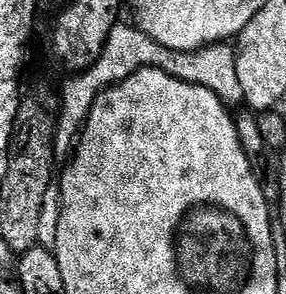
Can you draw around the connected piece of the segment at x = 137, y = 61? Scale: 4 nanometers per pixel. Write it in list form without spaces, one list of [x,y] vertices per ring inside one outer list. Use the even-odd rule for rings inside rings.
[[[120,23],[108,35],[108,43],[104,43],[104,51],[92,67],[81,70],[63,89],[60,89],[60,117],[58,134],[56,135],[56,153],[59,158],[66,159],[73,154],[76,142],[84,128],[83,122],[90,114],[90,108],[103,89],[128,79],[141,69],[162,69],[168,75],[180,79],[189,85],[199,85],[212,91],[227,107],[241,106],[245,95],[237,75],[238,54],[229,44],[219,43],[207,45],[194,53],[172,51],[160,43],[156,43],[144,31],[130,23]]]

